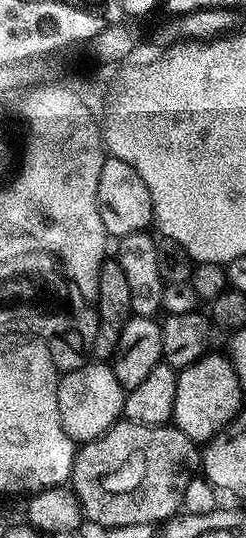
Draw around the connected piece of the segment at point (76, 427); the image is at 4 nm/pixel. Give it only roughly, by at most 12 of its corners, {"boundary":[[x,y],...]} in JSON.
{"boundary":[[90,361],[57,380],[59,421],[74,444],[122,418],[127,388]]}

